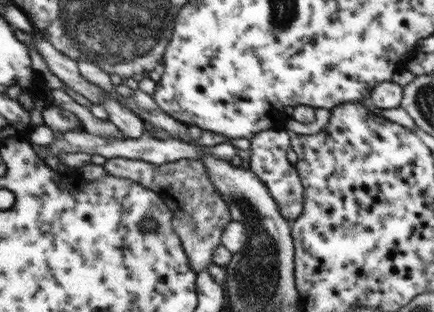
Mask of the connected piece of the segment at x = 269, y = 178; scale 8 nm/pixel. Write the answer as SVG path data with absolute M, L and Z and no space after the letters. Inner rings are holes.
M284 127L257 133L249 143L251 157L247 166L267 187L267 191L271 194L277 207L279 207L279 213L289 221L289 224L300 217L304 202L304 188L301 184L296 165L287 159L287 150L292 148L291 137L292 134Z

